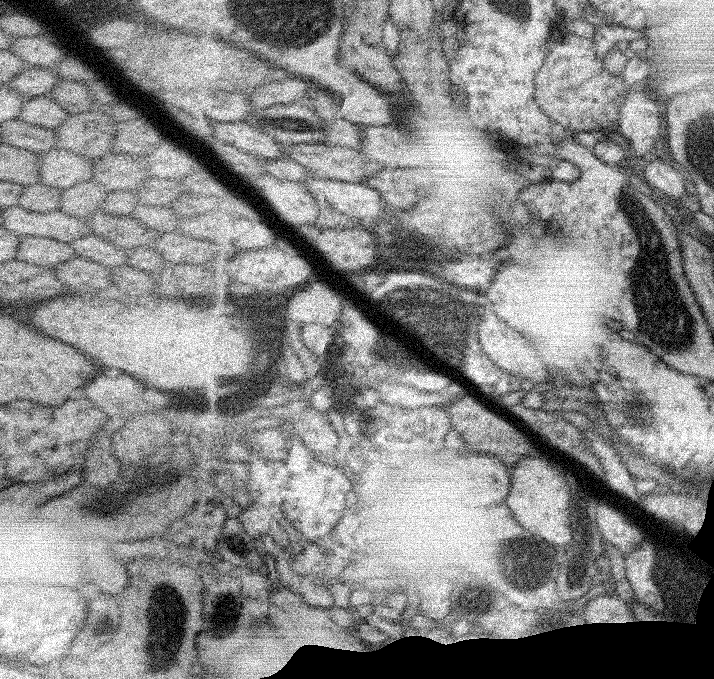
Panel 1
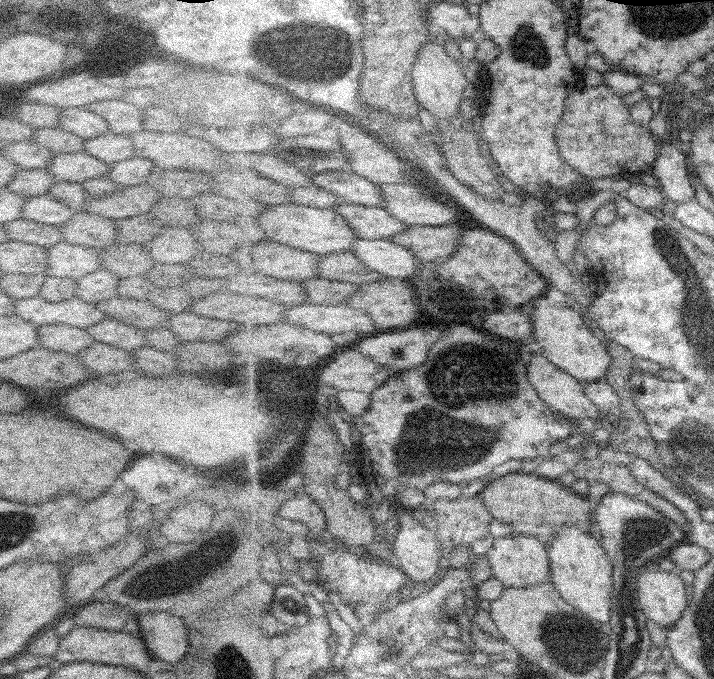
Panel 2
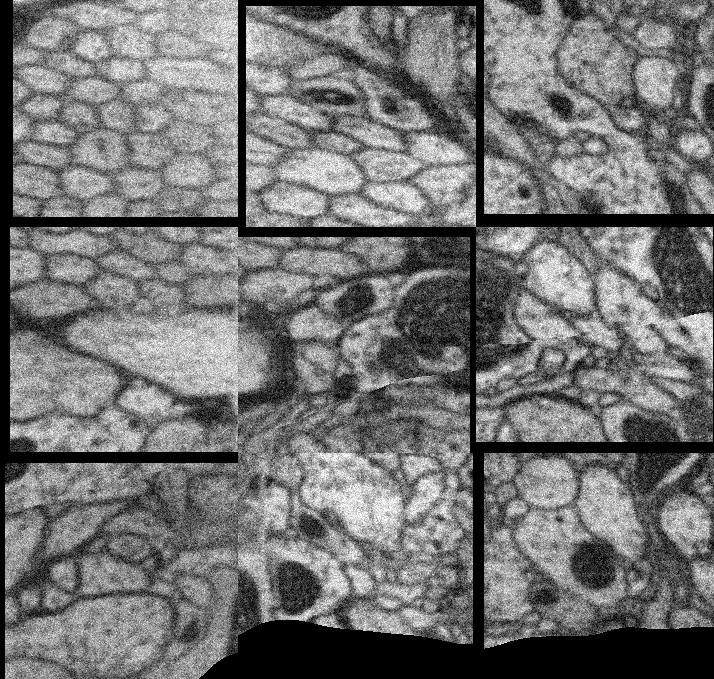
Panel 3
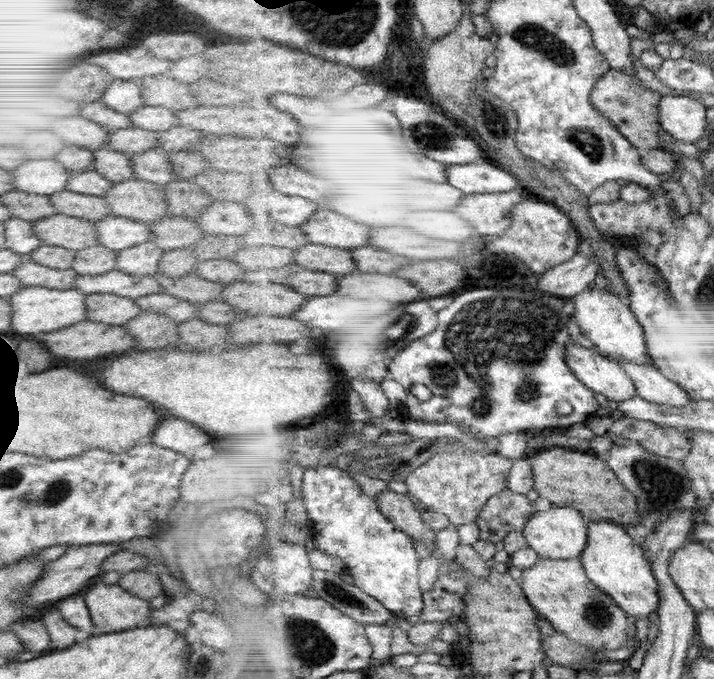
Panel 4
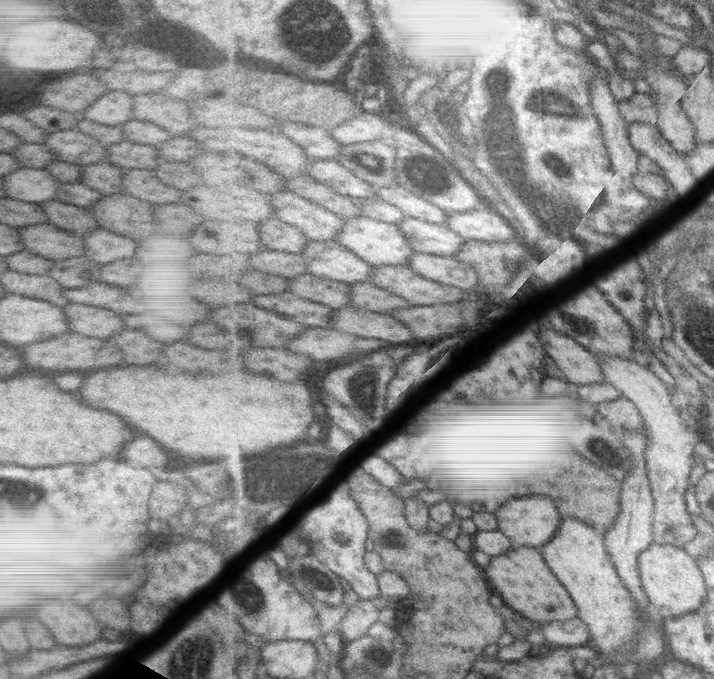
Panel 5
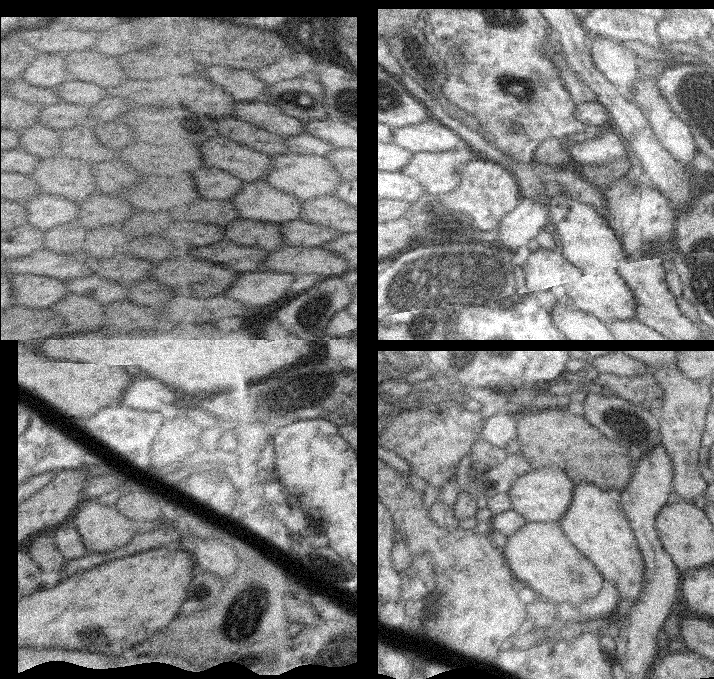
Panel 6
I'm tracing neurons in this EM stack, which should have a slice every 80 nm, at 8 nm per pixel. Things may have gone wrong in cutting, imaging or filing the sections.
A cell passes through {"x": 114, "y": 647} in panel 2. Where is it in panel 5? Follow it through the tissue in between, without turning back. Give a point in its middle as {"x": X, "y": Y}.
{"x": 66, "y": 623}

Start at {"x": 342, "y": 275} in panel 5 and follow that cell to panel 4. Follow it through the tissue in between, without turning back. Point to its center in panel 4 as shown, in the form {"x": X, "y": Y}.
{"x": 327, "y": 228}

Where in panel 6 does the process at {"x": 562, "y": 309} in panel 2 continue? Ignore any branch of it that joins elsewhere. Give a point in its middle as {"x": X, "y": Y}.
{"x": 593, "y": 284}

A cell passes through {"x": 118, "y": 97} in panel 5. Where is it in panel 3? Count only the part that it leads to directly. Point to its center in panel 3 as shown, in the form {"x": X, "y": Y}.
{"x": 92, "y": 47}

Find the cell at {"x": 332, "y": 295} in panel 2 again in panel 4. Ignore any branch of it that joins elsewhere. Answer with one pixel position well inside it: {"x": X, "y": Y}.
{"x": 368, "y": 259}

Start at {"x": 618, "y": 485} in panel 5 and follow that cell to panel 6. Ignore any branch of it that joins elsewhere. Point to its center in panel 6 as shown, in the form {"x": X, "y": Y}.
{"x": 550, "y": 437}

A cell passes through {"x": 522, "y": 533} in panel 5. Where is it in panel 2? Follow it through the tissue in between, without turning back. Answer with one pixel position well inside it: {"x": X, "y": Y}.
{"x": 520, "y": 562}

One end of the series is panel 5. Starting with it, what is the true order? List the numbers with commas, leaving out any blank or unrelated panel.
5, 6, 4, 3, 1, 2

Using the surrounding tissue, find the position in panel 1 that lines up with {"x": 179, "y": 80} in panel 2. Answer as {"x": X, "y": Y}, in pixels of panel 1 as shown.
{"x": 141, "y": 40}

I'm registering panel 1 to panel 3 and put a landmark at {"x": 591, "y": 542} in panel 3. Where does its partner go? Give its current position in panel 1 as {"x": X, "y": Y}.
{"x": 525, "y": 542}

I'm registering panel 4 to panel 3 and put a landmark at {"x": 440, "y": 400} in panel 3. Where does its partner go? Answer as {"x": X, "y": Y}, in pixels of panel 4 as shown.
{"x": 455, "y": 431}

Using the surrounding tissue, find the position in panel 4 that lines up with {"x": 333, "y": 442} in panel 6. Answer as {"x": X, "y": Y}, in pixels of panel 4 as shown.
{"x": 359, "y": 492}

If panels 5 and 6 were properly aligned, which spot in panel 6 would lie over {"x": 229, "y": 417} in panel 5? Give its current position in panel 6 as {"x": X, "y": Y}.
{"x": 199, "y": 351}

